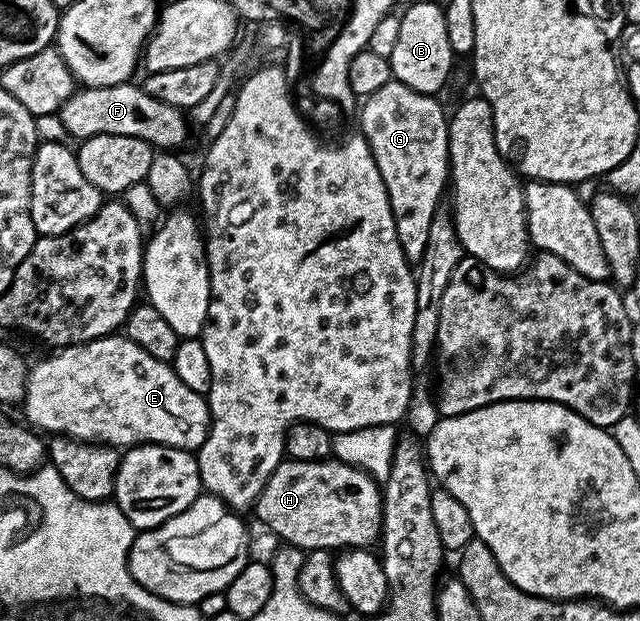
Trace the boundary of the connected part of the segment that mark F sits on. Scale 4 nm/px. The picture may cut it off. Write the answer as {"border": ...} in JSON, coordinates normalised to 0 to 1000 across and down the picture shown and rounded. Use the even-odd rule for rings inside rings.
{"border":[[[219,135],[122,142],[92,177],[95,201],[119,224],[148,217],[205,217],[223,224],[245,243],[277,243],[289,227],[289,188],[278,171],[230,153]]]}

